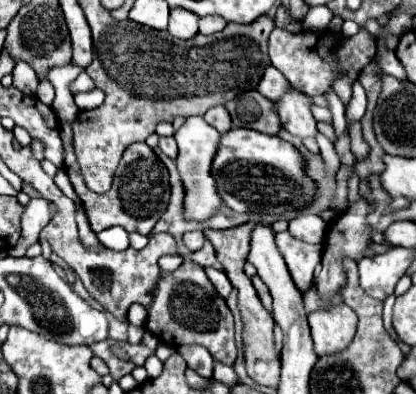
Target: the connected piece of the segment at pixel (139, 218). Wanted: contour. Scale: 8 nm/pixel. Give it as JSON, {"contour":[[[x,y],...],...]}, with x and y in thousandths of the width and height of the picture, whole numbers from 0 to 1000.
{"contour":[[[168,312],[144,317],[144,348],[149,348],[149,363],[154,363],[154,429],[168,449],[168,464],[178,475],[183,495],[197,510],[197,525],[202,525],[202,541],[216,561],[221,586],[240,591],[260,576],[288,571],[308,591],[322,586],[322,591],[337,591],[337,596],[361,596],[365,576],[375,571],[375,561],[399,536],[399,520],[404,520],[404,505],[409,505],[404,434],[389,419],[389,409],[375,398],[375,388],[351,363],[327,363],[327,368],[303,373],[298,398],[288,409],[288,424],[279,429],[279,449],[274,449],[274,464],[269,464],[264,485],[236,495],[236,490],[221,490],[212,475],[202,475],[207,464],[192,444],[192,424],[188,424],[178,373],[173,373]]]}

